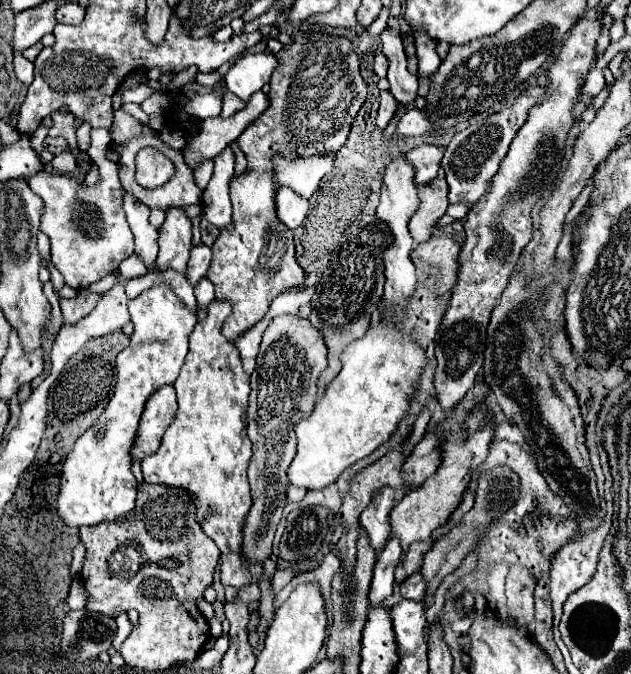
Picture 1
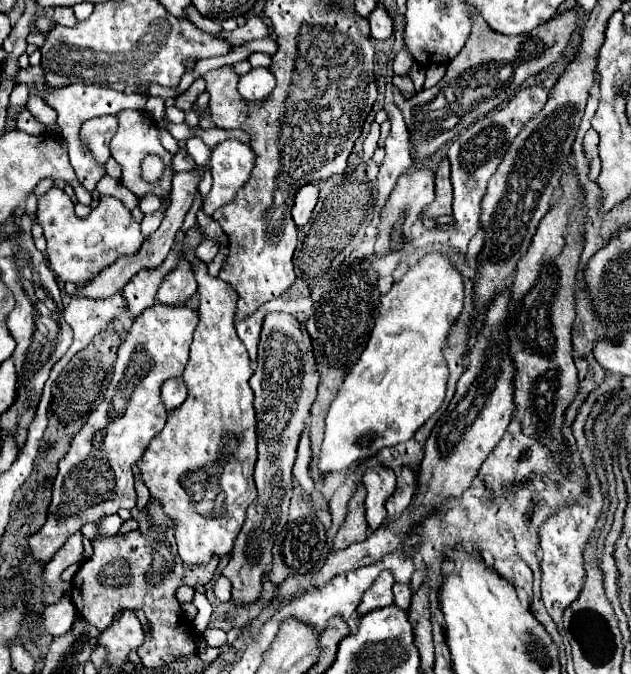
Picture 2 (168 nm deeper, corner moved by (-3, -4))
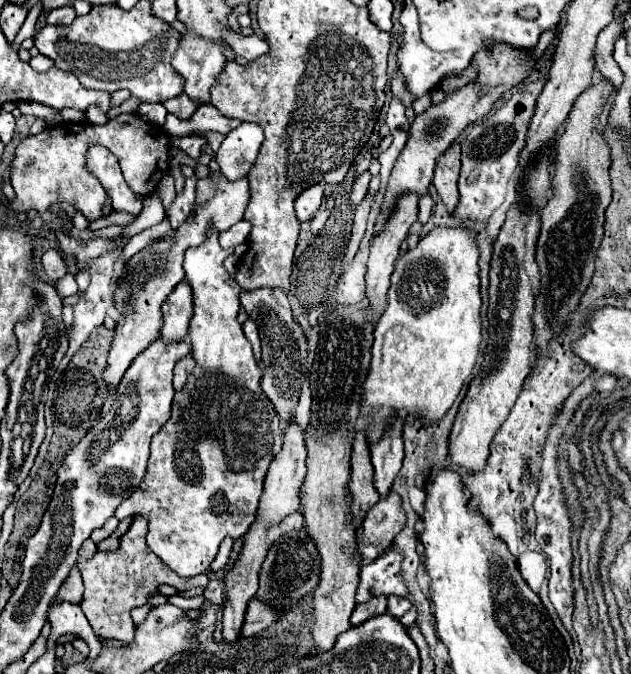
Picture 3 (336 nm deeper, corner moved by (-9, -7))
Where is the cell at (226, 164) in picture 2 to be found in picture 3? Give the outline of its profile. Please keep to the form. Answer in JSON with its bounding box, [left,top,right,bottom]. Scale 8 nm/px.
[216,122,264,181]

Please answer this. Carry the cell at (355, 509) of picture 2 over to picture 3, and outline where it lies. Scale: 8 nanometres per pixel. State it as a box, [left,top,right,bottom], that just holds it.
[350,431,380,529]

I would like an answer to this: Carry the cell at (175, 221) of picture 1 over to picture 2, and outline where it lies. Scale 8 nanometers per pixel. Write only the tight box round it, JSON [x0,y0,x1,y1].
[156,256,196,304]

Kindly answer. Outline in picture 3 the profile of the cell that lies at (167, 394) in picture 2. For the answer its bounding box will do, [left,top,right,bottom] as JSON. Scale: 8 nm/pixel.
[174,355,194,391]

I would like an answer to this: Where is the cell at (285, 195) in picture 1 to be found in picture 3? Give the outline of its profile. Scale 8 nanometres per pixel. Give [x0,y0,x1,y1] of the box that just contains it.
[294,185,322,223]

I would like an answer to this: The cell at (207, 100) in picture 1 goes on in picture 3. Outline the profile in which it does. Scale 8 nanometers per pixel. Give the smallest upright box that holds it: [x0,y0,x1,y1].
[138,103,166,123]

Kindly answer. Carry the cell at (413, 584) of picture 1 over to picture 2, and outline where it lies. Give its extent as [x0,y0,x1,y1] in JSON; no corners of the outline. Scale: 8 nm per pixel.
[394,582,412,610]

